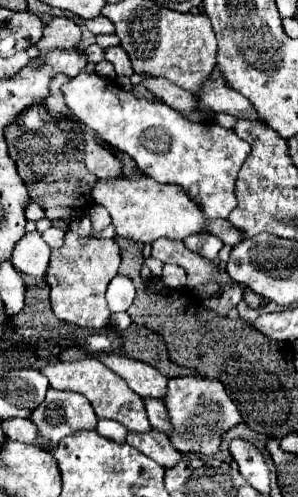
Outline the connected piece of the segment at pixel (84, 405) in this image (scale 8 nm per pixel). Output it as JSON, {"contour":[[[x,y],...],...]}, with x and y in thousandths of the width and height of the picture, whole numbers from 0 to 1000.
{"contour":[[[164,781],[151,805],[104,833],[104,849],[124,857],[124,877],[138,885],[164,885],[185,901],[218,877],[265,865],[312,865],[326,837],[285,797]]]}

